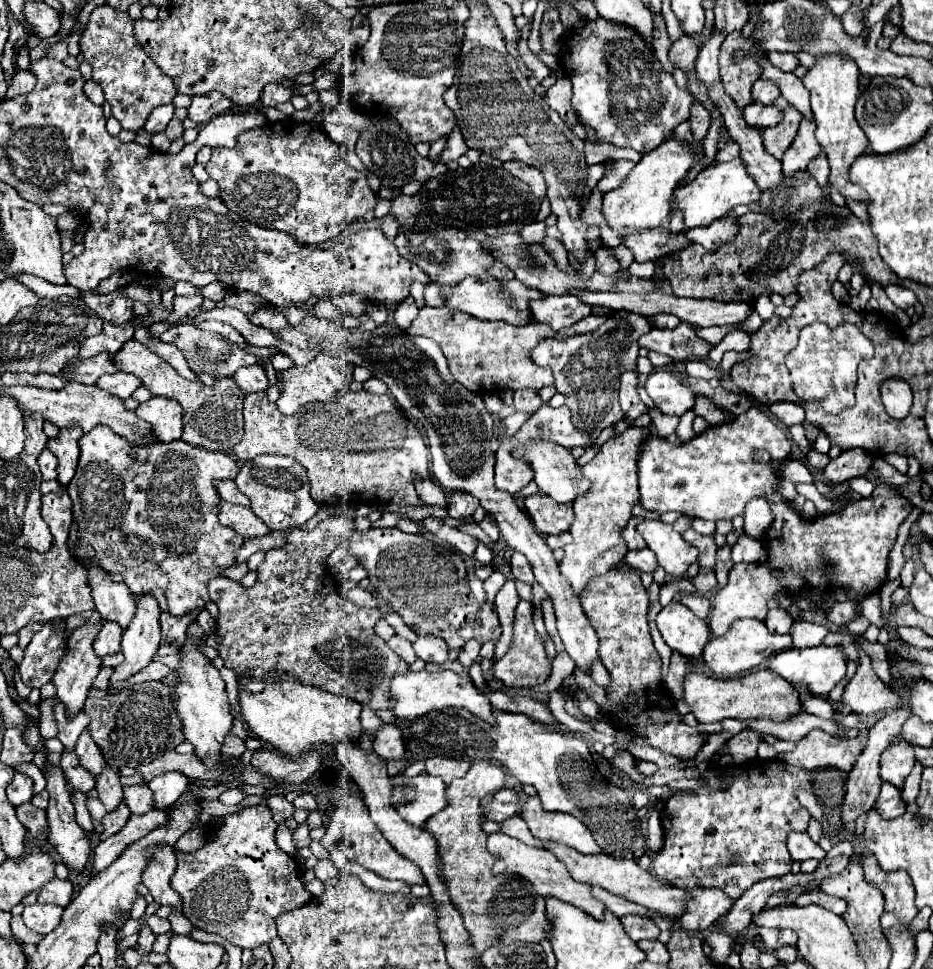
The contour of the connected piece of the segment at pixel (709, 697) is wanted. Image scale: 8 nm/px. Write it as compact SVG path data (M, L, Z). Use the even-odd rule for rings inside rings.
M767 668L751 672L741 678L707 678L703 674L689 674L685 678L685 702L691 706L691 712L697 716L701 724L721 722L723 718L737 718L737 720L759 720L769 718L773 722L785 722L803 712L799 692L775 672Z

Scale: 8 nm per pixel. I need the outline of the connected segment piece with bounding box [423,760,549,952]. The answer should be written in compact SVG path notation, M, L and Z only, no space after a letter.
M479 760L471 766L471 770L467 772L467 776L463 778L455 778L447 788L445 788L445 798L447 798L447 806L437 812L435 816L431 816L431 820L427 820L423 824L423 828L427 828L427 832L437 840L439 844L439 862L443 866L441 876L443 876L443 884L447 884L449 888L449 898L451 904L461 912L463 922L467 932L471 934L471 942L477 948L477 952L485 952L487 948L495 946L509 946L517 940L521 942L541 942L549 938L549 920L545 916L545 898L541 898L539 894L535 894L535 890L531 888L531 884L527 884L527 880L523 880L521 876L493 876L491 874L491 866L495 862L495 858L487 852L487 834L481 832L481 800L483 796L487 796L489 792L501 790L505 784L505 776L503 776L503 768L499 764L487 762L487 760Z

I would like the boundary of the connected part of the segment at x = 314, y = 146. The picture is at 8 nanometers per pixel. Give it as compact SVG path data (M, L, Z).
M271 122L269 126L255 128L239 136L235 148L213 148L211 160L205 164L207 174L219 184L219 198L223 204L239 214L243 220L271 230L283 230L301 244L321 244L345 230L345 226L365 216L369 210L375 208L377 196L369 190L367 176L353 170L347 162L337 162L335 152L337 144L323 132L323 128L313 122Z

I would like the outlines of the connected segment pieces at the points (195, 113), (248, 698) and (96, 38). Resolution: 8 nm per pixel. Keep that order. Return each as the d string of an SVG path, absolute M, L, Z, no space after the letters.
M211 92L211 96L195 96L191 106L189 106L189 118L197 124L203 126L207 122L211 122L215 116L225 114L231 108L231 102L219 94L219 92Z
M263 674L265 688L263 692L247 692L239 686L239 714L247 728L261 740L273 744L283 754L299 758L301 754L313 750L317 744L337 744L345 738L355 738L355 732L361 732L361 704L325 692L315 686L301 684L289 674Z
M97 6L89 16L79 50L93 66L93 82L103 88L105 102L111 106L111 112L123 130L139 132L155 106L173 102L177 94L173 82L167 80L167 76L151 64L151 58L143 48L139 48L139 42L133 36L133 20L127 12L113 10L111 6Z

